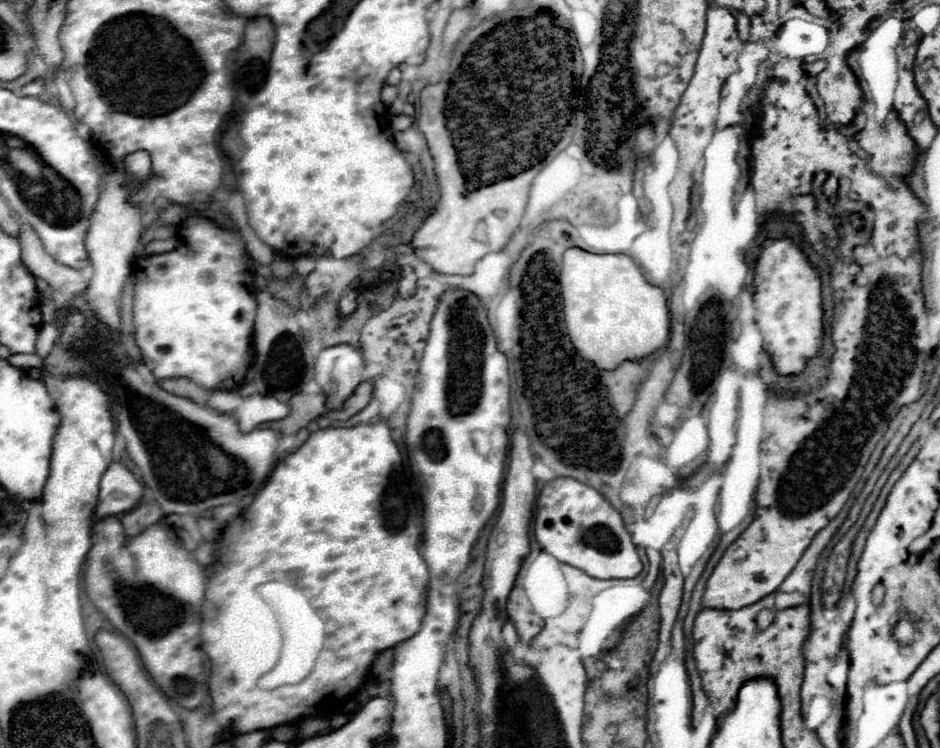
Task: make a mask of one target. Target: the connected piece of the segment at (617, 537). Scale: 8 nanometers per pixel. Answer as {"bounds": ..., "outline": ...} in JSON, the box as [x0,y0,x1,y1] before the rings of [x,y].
{"bounds":[535,477,643,579],"outline":[[[561,477],[541,491],[535,515],[535,539],[543,551],[561,563],[573,565],[597,579],[631,579],[643,567],[621,515],[597,489],[571,477]]]}

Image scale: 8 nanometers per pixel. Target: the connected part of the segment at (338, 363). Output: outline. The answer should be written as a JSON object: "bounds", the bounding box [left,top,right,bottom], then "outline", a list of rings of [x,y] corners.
{"bounds":[315,345,363,409],"outline":[[[335,345],[323,349],[315,359],[315,381],[327,395],[327,407],[339,409],[343,401],[363,381],[363,357],[353,345]]]}

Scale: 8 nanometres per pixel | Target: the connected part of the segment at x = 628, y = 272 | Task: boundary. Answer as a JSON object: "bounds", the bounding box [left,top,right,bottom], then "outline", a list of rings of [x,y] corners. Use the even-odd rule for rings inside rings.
{"bounds":[559,247,671,371],"outline":[[[571,247],[563,253],[559,285],[569,339],[579,357],[593,367],[613,371],[623,361],[641,361],[667,345],[671,319],[665,291],[657,289],[657,285],[649,285],[629,255],[599,255]]]}

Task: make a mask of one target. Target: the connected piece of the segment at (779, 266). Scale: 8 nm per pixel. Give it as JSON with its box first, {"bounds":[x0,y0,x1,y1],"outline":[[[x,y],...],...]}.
{"bounds":[755,239,823,375],"outline":[[[777,239],[777,241],[765,241],[763,253],[757,259],[755,269],[755,323],[763,333],[765,339],[765,351],[773,357],[775,369],[781,375],[799,373],[805,367],[805,361],[813,355],[817,355],[821,345],[821,333],[823,333],[823,309],[821,309],[821,279],[819,273],[811,267],[811,263],[805,259],[805,255],[795,247],[789,239]]]}

